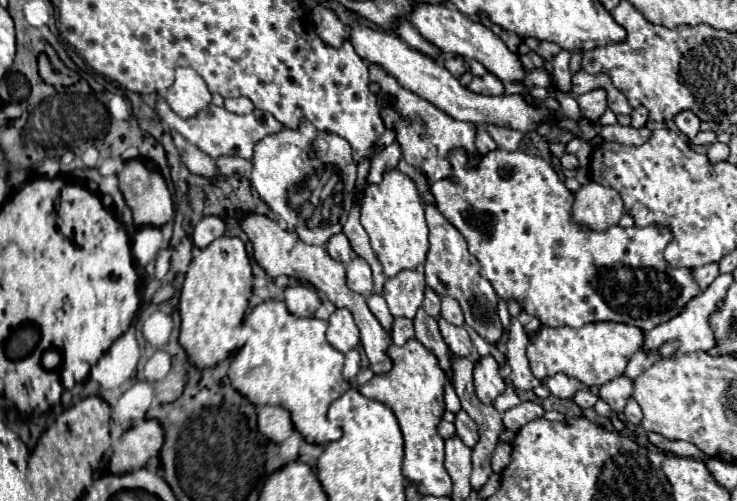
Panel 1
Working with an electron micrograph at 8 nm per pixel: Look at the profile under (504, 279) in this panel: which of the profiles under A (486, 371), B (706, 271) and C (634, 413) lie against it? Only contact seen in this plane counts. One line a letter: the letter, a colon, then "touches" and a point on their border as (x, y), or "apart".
A: apart
B: touches (695, 280)
C: apart

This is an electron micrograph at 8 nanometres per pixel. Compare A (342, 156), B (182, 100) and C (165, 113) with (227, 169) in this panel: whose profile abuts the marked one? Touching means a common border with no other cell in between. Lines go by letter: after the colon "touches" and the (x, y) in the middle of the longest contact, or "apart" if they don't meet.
A: touches (251, 167)
B: apart
C: touches (233, 155)

